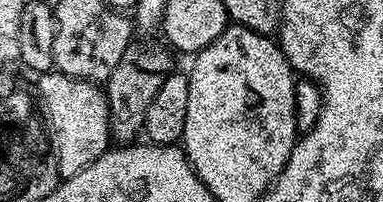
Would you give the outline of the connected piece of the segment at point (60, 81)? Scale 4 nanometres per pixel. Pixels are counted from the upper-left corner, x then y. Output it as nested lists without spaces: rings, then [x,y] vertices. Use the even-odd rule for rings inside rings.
[[[57,72],[37,75],[36,81],[36,102],[48,131],[50,145],[58,158],[58,173],[63,179],[71,178],[84,172],[88,164],[111,149],[110,113],[105,89],[99,83],[85,82]]]

